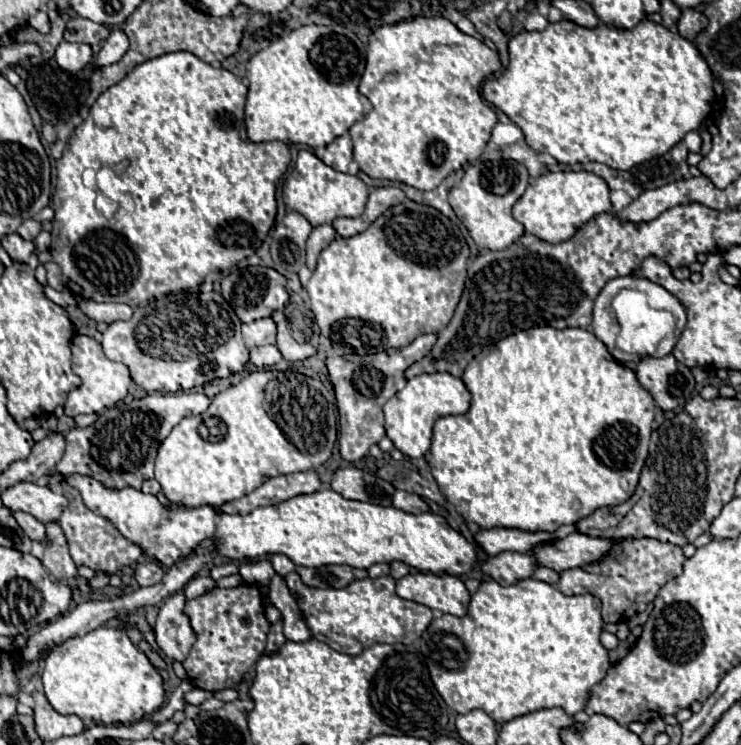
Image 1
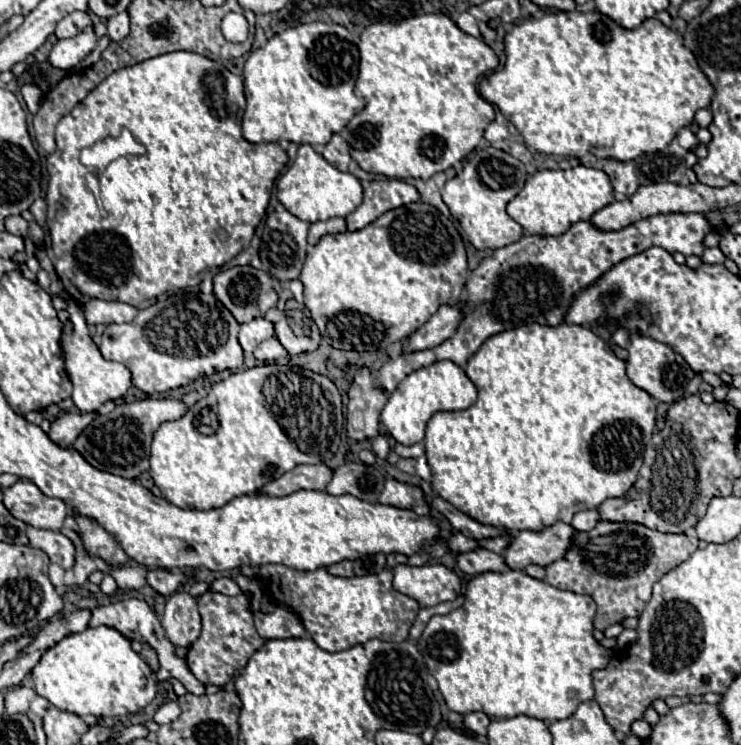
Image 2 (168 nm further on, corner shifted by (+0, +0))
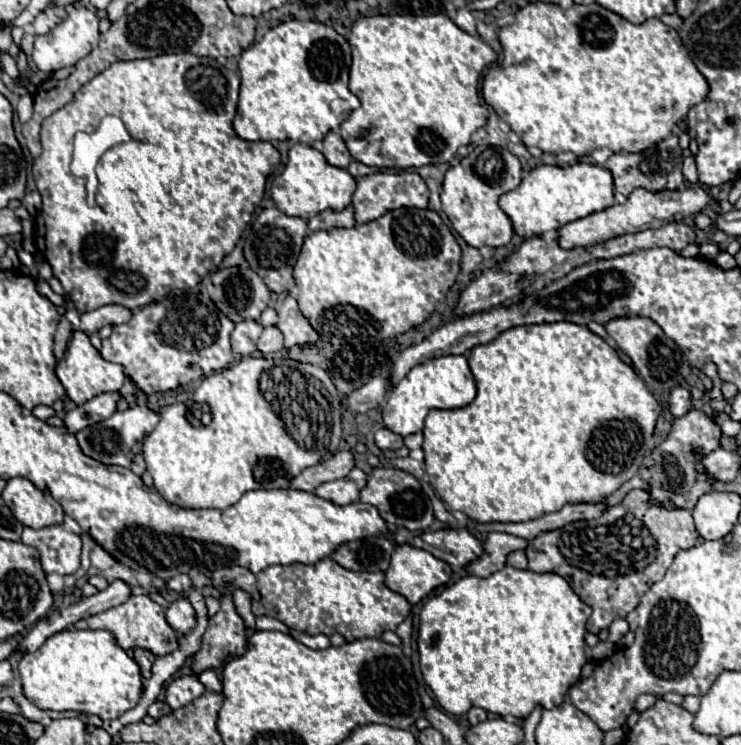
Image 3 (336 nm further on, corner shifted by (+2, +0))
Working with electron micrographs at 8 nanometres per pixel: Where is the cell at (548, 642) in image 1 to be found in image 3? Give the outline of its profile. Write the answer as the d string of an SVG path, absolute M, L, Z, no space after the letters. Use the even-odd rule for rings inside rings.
M505 566L503 570L491 574L489 578L477 578L477 576L463 576L457 582L445 586L441 592L433 594L421 608L419 614L419 638L417 638L417 650L419 650L419 664L421 674L427 686L433 690L437 704L449 712L449 714L467 714L469 708L479 706L485 708L491 714L499 714L503 718L527 718L535 704L541 704L543 708L555 708L561 706L565 700L565 694L569 686L581 676L581 668L587 662L585 656L585 622L591 616L591 608L571 590L569 582L553 572L533 572L533 570L517 570L513 566Z

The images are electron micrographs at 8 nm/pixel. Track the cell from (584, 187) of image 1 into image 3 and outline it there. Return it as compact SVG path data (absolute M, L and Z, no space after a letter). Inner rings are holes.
M577 162L573 166L537 166L521 180L515 190L499 198L501 210L511 218L513 230L523 238L557 230L567 222L585 218L593 212L601 212L613 204L615 200L611 172L589 162Z

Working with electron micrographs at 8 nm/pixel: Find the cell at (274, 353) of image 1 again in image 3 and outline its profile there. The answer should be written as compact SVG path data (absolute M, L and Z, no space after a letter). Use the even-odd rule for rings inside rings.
M267 326L257 342L257 350L261 354L271 354L283 350L283 334L279 332L277 326Z

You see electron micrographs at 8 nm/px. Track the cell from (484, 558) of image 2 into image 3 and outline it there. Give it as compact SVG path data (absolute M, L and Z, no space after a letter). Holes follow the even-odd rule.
M441 528L435 532L425 532L415 536L411 544L435 554L435 558L451 566L467 566L483 554L483 542L465 528Z

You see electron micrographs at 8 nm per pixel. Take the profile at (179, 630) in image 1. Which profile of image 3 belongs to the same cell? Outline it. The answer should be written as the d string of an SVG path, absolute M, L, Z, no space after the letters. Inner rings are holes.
M177 598L169 608L167 608L167 622L171 628L179 634L189 634L195 624L197 624L197 612L193 604L187 598Z

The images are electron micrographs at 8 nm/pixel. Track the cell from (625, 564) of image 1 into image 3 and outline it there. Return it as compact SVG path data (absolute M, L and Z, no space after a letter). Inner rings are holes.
M631 490L621 504L595 520L577 520L557 530L543 532L529 540L525 556L529 570L555 572L563 576L575 594L593 608L587 632L599 634L615 618L625 618L639 604L641 596L661 580L675 554L697 544L697 530L691 510L667 510L655 506L647 490Z

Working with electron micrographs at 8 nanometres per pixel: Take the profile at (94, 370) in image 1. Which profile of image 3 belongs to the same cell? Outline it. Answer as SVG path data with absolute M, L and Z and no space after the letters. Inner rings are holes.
M75 330L71 334L71 338L67 342L67 350L55 368L55 376L65 386L67 396L75 404L85 404L87 400L91 400L103 392L117 392L117 390L121 390L121 386L125 384L125 378L127 378L123 368L119 364L107 362L99 354L99 350L89 342L89 336L85 332L79 332L79 330Z

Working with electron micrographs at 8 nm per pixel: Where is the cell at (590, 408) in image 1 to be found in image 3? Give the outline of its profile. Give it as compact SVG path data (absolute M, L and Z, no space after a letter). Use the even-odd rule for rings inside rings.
M553 322L553 324L529 324L529 326L515 326L501 332L495 340L475 346L469 354L469 368L477 382L477 396L469 406L457 410L431 410L425 418L423 428L423 452L425 452L425 470L431 476L433 488L441 494L443 502L449 510L459 510L477 522L527 522L535 520L541 514L557 512L565 504L579 504L579 502L601 502L611 496L623 482L631 480L647 450L653 442L655 422L661 414L661 406L655 396L647 390L645 382L637 376L637 372L625 364L617 350L611 348L601 336L593 334L587 326L579 326L573 322Z

